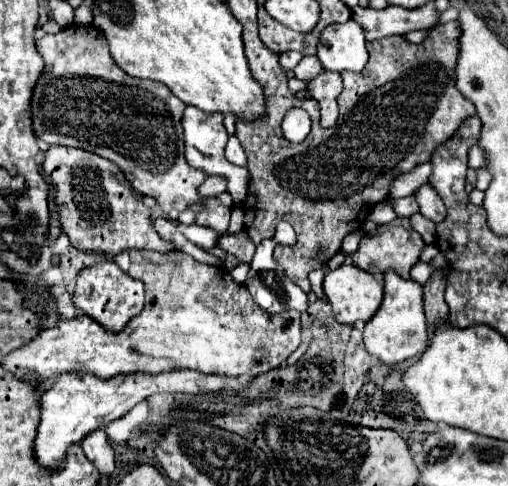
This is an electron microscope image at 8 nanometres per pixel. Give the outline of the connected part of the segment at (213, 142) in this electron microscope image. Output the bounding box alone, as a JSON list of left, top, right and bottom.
[182,106,248,206]

